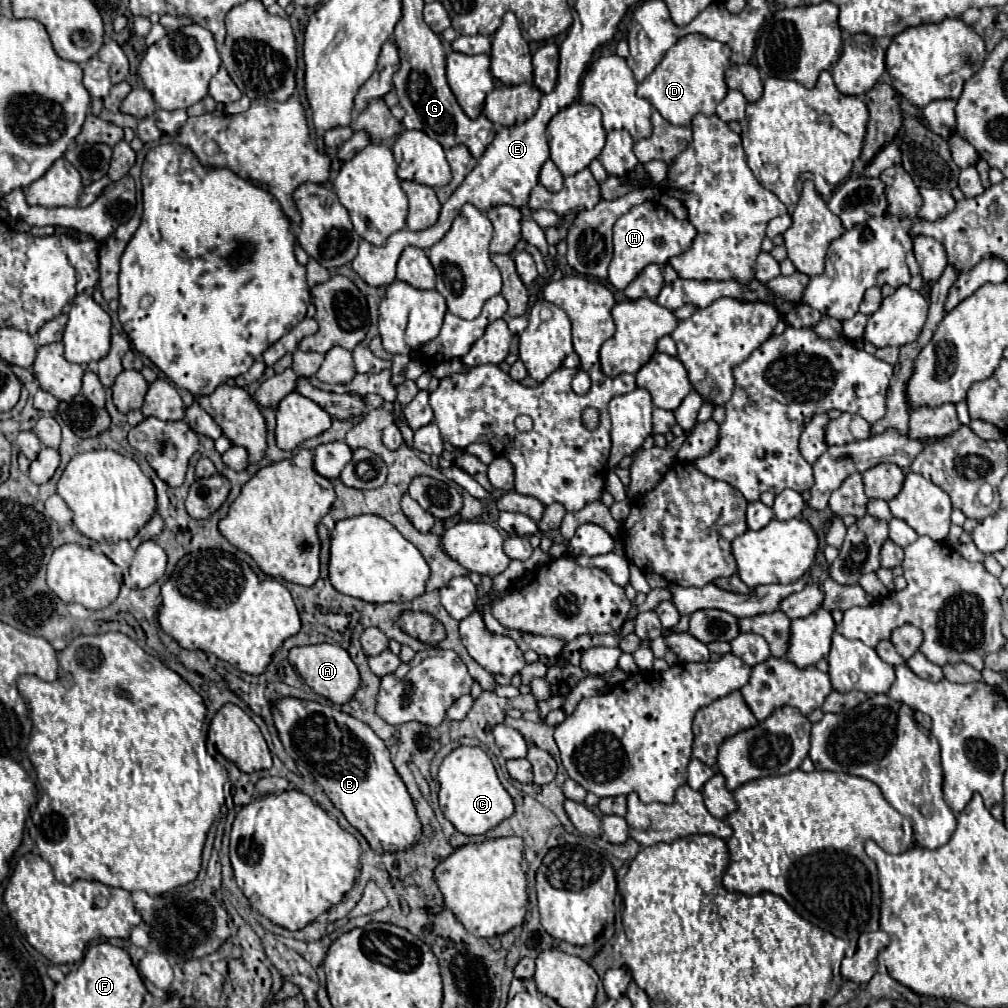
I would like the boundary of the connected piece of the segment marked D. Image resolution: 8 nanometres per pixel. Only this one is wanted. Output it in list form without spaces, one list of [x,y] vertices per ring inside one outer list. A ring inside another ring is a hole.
[[[689,34],[681,38],[669,52],[665,52],[663,60],[657,68],[639,84],[637,96],[649,100],[657,112],[675,126],[689,126],[695,114],[713,116],[717,104],[727,94],[725,70],[731,66],[729,62],[729,46],[717,40],[707,40],[699,34]]]

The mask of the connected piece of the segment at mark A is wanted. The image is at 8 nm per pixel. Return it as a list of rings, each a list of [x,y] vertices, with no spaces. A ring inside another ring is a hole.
[[[313,644],[313,646],[299,646],[289,650],[289,662],[295,666],[299,676],[305,680],[305,684],[319,696],[335,702],[345,704],[353,698],[353,694],[359,688],[359,670],[349,658],[349,654],[341,646],[333,644]]]

